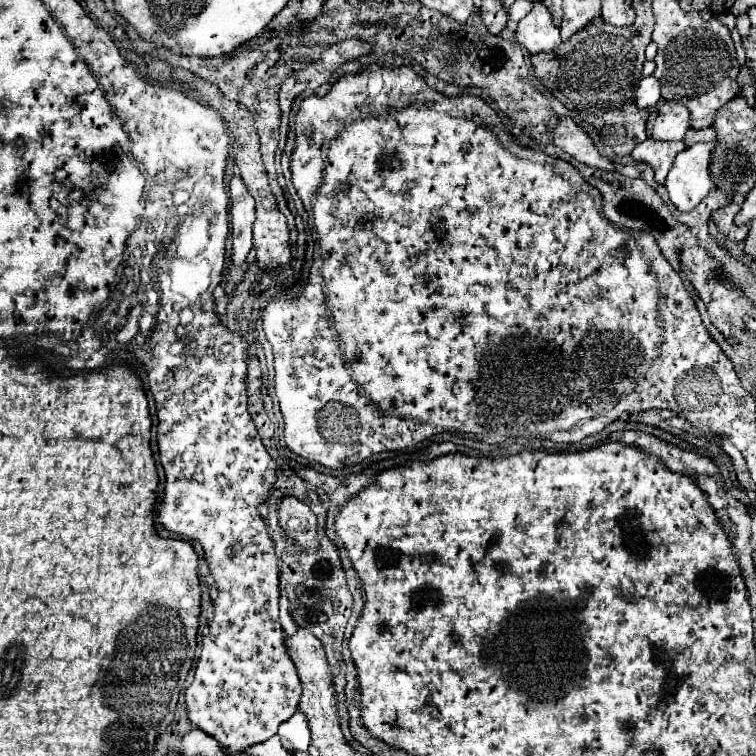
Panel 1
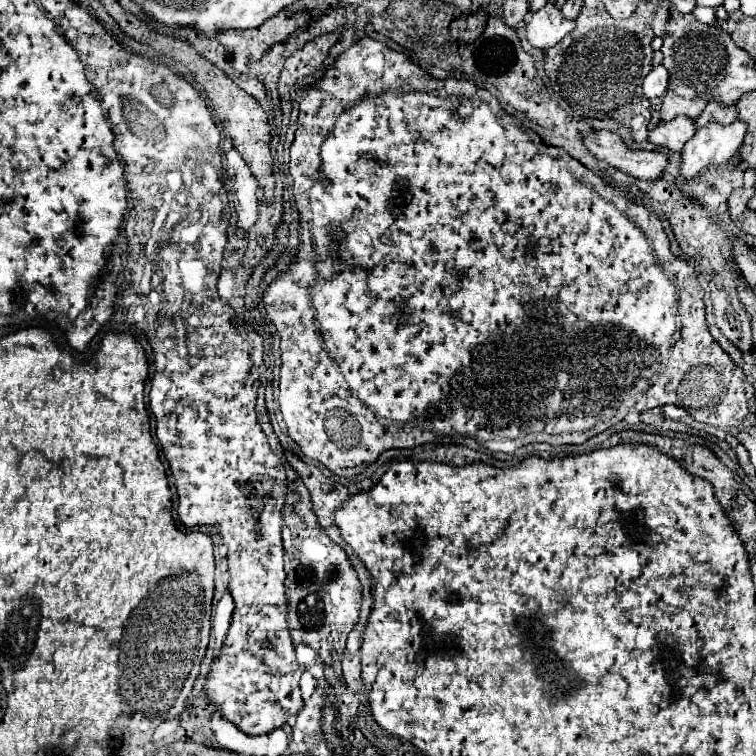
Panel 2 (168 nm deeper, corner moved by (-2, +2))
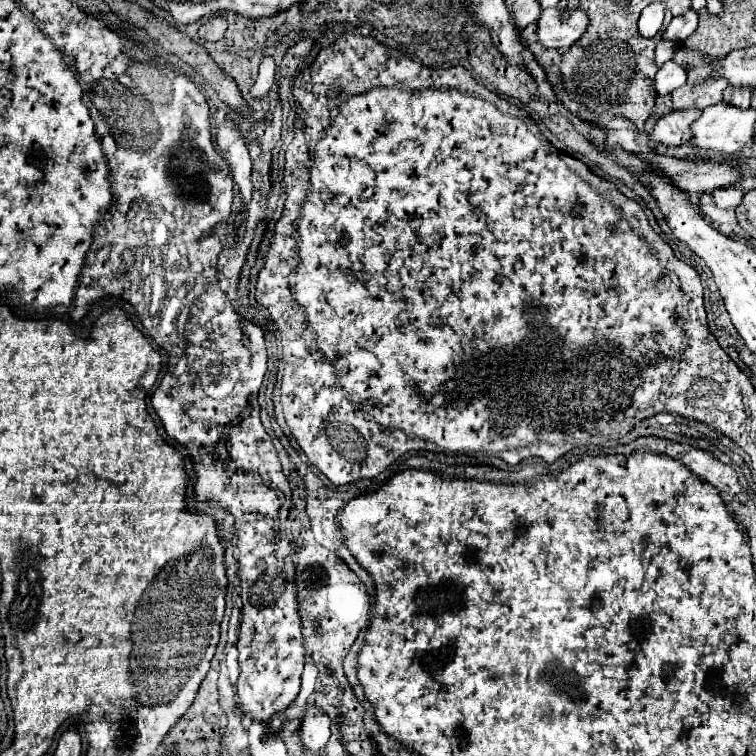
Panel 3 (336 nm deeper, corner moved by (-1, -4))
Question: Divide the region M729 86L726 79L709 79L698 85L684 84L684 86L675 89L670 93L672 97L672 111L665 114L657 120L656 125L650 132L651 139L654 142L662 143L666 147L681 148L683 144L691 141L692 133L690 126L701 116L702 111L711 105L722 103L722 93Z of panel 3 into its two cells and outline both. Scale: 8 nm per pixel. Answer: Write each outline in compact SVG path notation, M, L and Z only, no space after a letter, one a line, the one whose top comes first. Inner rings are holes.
M709 79L698 85L684 84L670 93L672 97L672 110L683 111L697 108L704 111L706 107L722 103L722 93L729 86L726 79Z
M689 108L683 111L672 110L669 114L663 115L650 132L653 143L662 143L669 148L681 148L683 144L691 141L690 126L701 113L700 109Z

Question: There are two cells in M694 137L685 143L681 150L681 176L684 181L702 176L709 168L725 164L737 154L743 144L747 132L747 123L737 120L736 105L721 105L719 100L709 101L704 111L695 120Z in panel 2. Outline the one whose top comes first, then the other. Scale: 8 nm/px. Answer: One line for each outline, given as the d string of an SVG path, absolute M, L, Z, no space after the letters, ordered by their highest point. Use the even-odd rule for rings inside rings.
M719 100L709 101L704 111L695 120L695 126L700 128L710 121L716 121L722 125L729 125L729 123L737 121L736 105L721 105Z
M710 121L695 129L694 137L681 150L681 176L684 181L702 176L709 168L725 164L737 154L747 132L745 121L722 125Z

